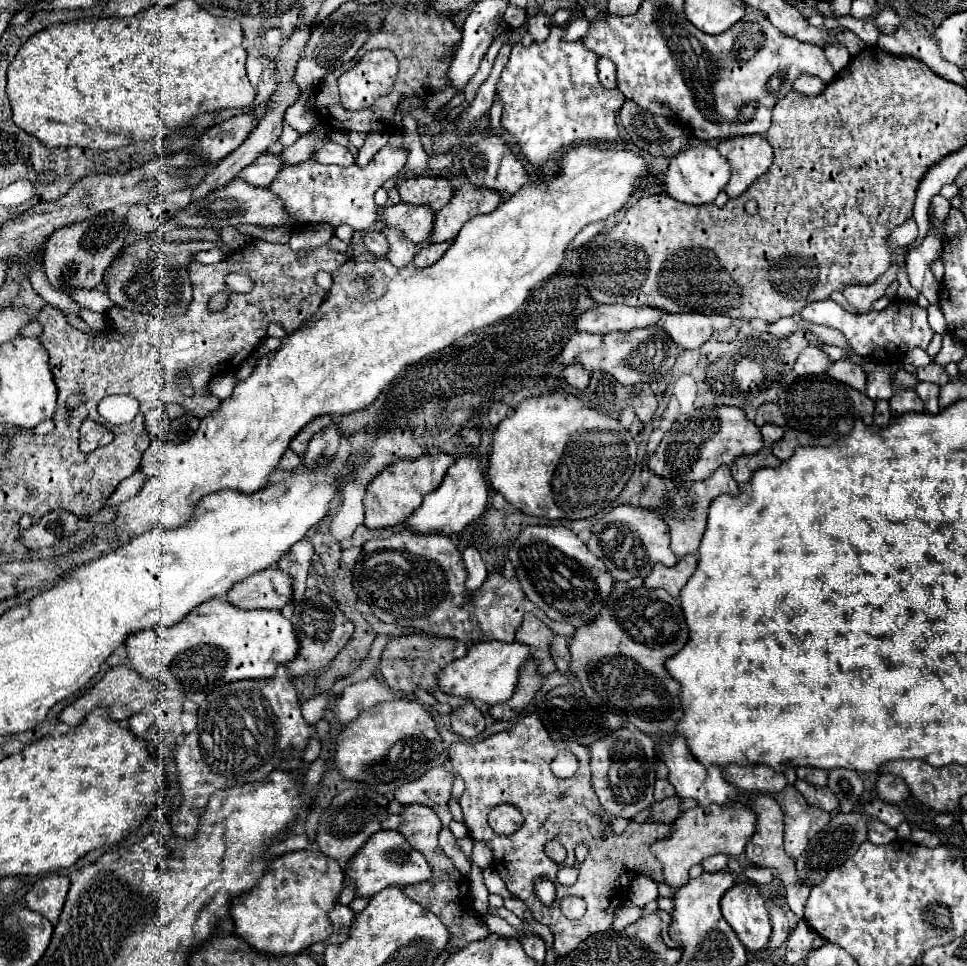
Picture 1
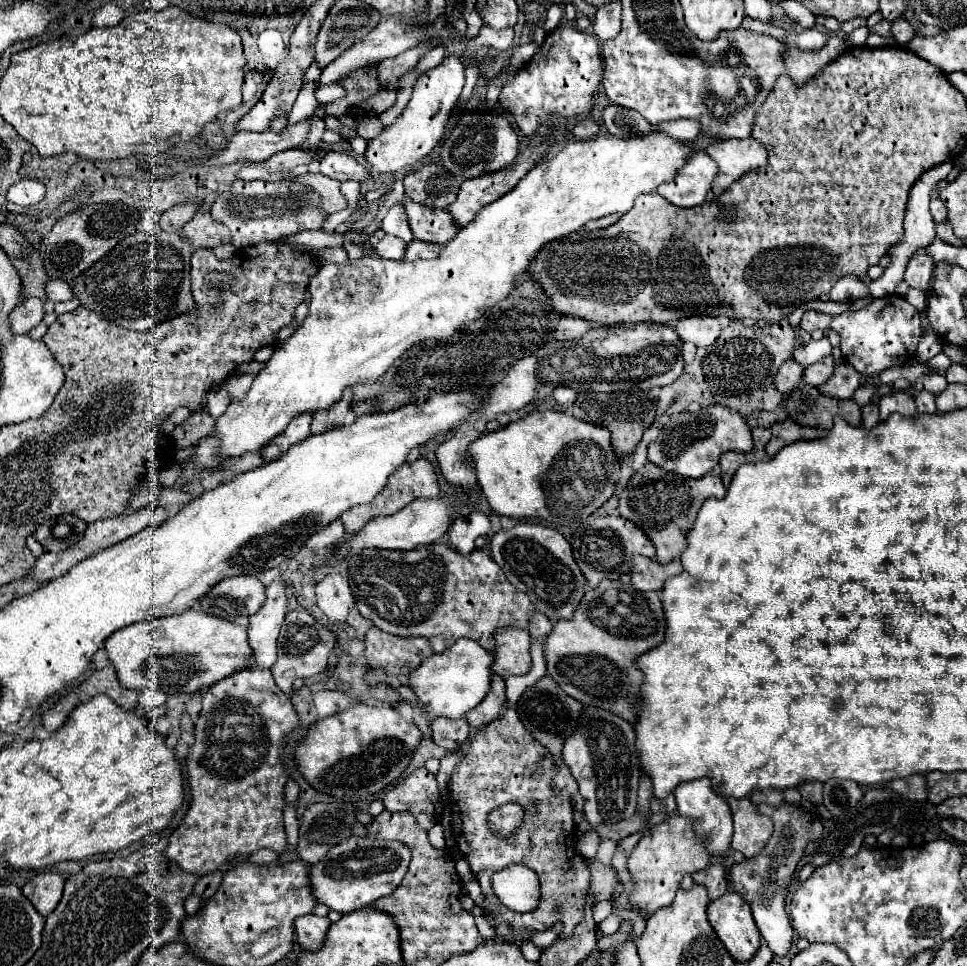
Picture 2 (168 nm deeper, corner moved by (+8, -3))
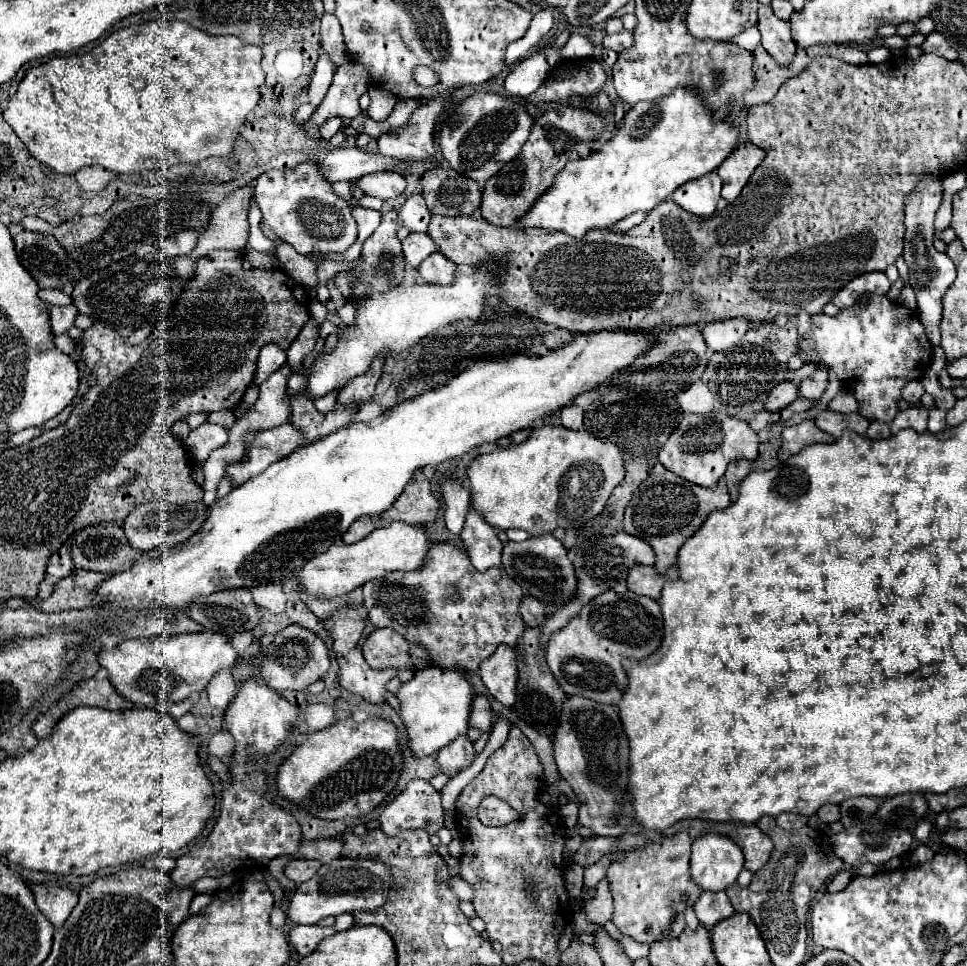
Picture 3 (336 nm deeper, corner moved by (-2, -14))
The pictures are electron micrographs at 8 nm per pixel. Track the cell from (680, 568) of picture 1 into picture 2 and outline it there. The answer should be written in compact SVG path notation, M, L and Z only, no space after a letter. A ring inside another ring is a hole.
M636 555L632 559L632 585L640 591L662 591L664 587L664 581L678 575L682 571L682 563L680 559L674 559L666 565L658 563L658 561L652 561L648 557L640 557Z

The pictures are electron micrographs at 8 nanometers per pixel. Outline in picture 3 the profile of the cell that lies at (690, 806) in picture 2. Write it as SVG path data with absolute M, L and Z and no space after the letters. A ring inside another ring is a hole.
M710 832L694 840L690 876L702 890L726 890L736 882L742 868L744 854L730 838Z

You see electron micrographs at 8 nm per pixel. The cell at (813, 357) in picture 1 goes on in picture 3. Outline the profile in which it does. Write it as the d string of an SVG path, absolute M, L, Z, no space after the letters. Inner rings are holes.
M780 382L770 390L764 408L768 412L776 412L776 410L782 410L788 404L792 404L796 398L798 398L798 384L796 382Z

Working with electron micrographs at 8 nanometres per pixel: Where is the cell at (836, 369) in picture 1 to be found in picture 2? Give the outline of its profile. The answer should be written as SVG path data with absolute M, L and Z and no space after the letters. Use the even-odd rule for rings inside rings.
M828 355L822 361L818 361L818 363L814 363L814 365L810 365L810 367L804 369L804 383L816 385L816 387L824 385L834 375L834 369L836 369L834 357Z

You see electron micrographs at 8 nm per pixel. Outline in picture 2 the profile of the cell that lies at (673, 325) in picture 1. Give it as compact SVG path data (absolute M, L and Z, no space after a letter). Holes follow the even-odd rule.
M686 317L670 325L684 343L692 343L696 347L710 347L720 335L720 327L714 317Z

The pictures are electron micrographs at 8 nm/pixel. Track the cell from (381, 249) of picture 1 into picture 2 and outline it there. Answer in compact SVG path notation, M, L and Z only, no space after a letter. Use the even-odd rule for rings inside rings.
M386 235L378 241L378 245L374 247L374 253L382 259L402 259L404 249L406 249L406 245L400 239L396 239L392 235Z

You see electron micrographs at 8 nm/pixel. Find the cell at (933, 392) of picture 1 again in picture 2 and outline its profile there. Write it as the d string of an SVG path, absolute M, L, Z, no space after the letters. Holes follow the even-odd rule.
M918 391L916 393L916 405L918 405L918 413L936 413L936 405L934 405L934 395L928 391Z

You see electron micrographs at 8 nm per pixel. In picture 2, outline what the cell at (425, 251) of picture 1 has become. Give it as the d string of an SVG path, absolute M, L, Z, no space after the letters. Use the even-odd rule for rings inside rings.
M412 241L406 247L406 261L418 261L418 259L436 259L440 255L440 245L436 243L426 243L426 241Z

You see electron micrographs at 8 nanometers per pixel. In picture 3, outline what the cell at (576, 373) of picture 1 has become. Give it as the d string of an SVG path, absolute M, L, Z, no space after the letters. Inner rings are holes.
M566 406L560 412L560 424L568 430L580 430L582 428L582 418L584 418L584 412L578 406Z

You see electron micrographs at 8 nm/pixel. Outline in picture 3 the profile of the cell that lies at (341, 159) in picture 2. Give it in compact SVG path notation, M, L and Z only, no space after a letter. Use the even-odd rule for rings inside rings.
M376 172L376 174L368 174L364 178L354 180L352 186L362 188L364 194L368 196L394 200L406 192L406 178L398 172Z

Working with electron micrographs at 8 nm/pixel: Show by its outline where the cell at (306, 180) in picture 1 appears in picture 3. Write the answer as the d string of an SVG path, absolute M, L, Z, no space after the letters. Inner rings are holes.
M436 96L430 104L416 108L404 126L392 128L392 132L386 132L376 140L378 152L408 160L430 158L434 154L434 128L446 100L448 98Z

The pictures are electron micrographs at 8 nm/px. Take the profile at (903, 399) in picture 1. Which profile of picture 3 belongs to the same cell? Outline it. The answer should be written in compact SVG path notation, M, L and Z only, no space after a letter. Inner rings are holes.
M910 406L908 410L902 410L890 424L892 434L898 434L904 428L912 428L916 432L924 432L928 424L928 408L924 406Z

